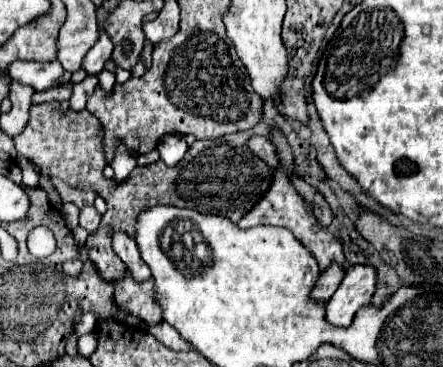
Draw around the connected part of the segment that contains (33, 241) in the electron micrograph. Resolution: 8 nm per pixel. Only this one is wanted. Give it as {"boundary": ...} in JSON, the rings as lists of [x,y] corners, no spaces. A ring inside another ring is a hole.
{"boundary":[[[43,226],[33,228],[27,236],[27,248],[31,252],[31,256],[35,256],[35,258],[51,256],[55,252],[53,232]]]}

